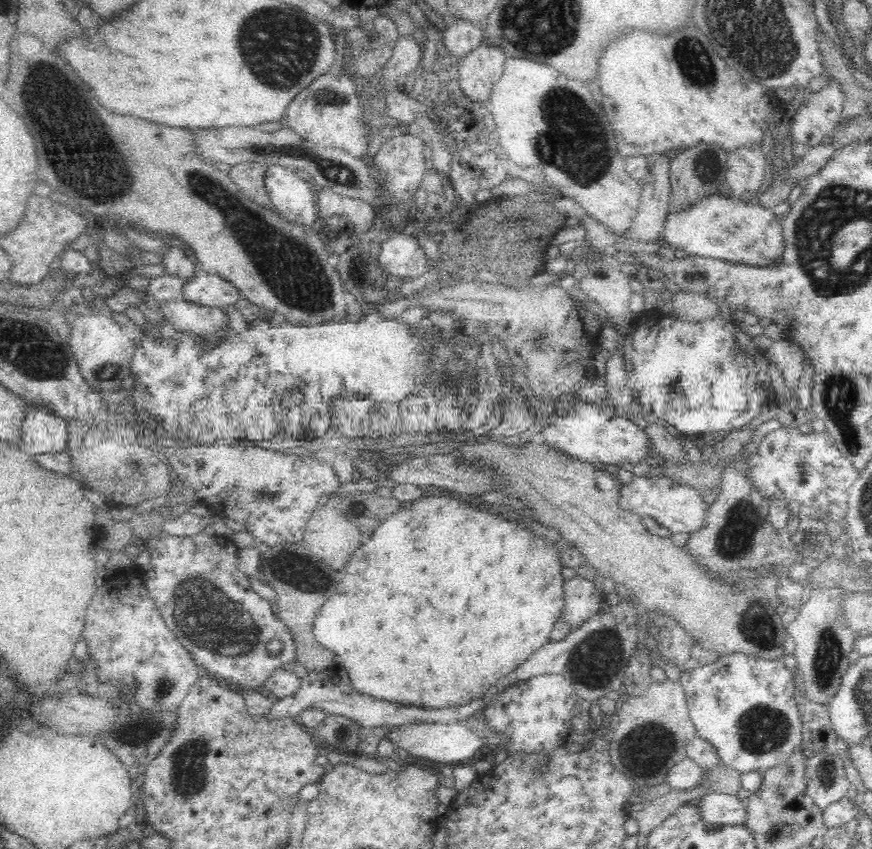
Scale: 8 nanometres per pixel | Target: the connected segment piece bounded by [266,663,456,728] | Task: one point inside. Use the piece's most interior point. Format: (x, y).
(330, 689)

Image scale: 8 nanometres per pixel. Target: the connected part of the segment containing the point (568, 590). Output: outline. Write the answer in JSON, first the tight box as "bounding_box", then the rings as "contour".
{"bounding_box":[561,575,604,629],"contour":[[[582,575],[571,576],[564,582],[566,605],[564,605],[561,619],[569,622],[574,629],[580,628],[593,614],[603,610],[604,596],[596,590],[593,579],[586,579]]]}

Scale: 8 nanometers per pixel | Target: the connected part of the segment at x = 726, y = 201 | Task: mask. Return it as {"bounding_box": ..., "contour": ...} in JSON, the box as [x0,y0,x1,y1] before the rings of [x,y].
{"bounding_box":[661,190,784,266],"contour":[[[725,190],[702,196],[686,208],[669,212],[661,240],[666,240],[673,248],[682,249],[687,256],[754,266],[776,262],[781,258],[784,248],[780,221],[774,216],[773,209],[763,207],[756,200],[733,196]]]}

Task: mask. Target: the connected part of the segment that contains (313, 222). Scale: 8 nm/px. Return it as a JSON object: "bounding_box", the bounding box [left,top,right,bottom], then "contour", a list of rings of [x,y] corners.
{"bounding_box":[265,165,321,228],"contour":[[[275,165],[272,167],[271,175],[265,179],[265,189],[270,200],[275,204],[275,210],[281,213],[284,219],[311,228],[321,226],[316,203],[317,192],[306,183],[306,177],[300,172]]]}

